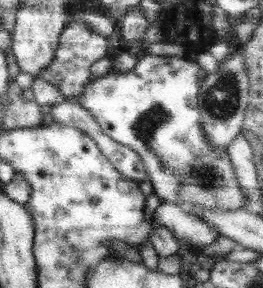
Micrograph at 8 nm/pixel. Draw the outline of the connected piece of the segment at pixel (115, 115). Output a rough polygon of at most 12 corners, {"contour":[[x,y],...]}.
{"contour":[[145,55],[78,98],[142,159],[162,202],[244,207],[227,150],[201,128],[196,61]]}

